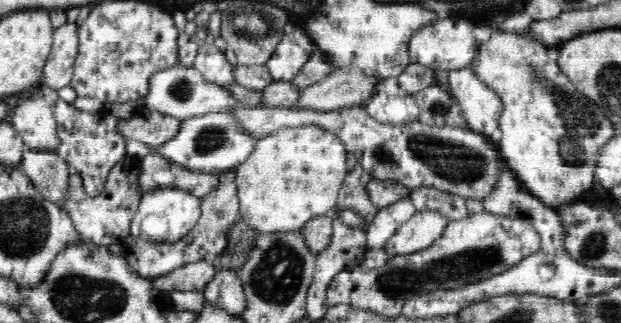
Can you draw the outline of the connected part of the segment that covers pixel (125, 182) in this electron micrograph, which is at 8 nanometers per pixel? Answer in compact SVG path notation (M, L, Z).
M130 157L115 165L105 183L104 192L95 199L83 192L81 178L71 173L70 189L63 201L63 209L70 216L80 241L108 246L114 243L119 244L130 236L130 226L141 199L137 194L140 163L141 159Z

